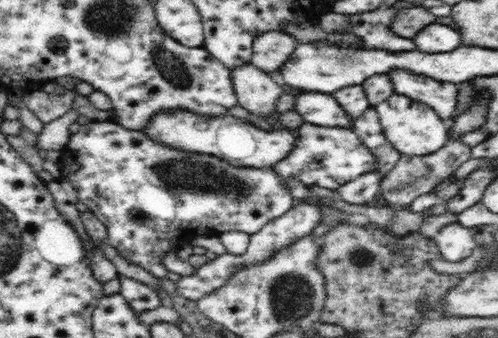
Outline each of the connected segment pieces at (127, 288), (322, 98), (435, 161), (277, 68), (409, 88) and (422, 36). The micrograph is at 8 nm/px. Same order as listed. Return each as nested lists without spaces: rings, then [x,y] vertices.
[[[118,274],[117,277],[120,281],[119,293],[127,300],[130,314],[154,310],[161,305],[157,292],[150,286],[124,275]]]
[[[301,92],[296,96],[295,112],[298,112],[306,123],[338,128],[352,128],[353,120],[342,109],[342,106],[328,93]]]
[[[449,141],[441,150],[428,156],[406,156],[402,155],[391,171],[379,183],[382,198],[387,201],[388,206],[393,208],[409,208],[411,202],[421,194],[432,191],[440,182],[448,179],[448,176],[458,170],[464,162],[472,157],[470,146],[461,141]]]
[[[282,30],[264,32],[254,38],[249,63],[276,78],[297,45],[297,40]]]
[[[400,69],[388,74],[396,93],[430,106],[442,121],[456,114],[459,88],[455,84]]]
[[[438,22],[420,30],[413,41],[418,51],[428,54],[447,53],[461,45],[460,33],[455,28]]]

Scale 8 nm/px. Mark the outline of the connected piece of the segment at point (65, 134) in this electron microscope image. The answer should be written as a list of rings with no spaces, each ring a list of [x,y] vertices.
[[[74,110],[56,118],[53,122],[45,124],[42,133],[38,135],[36,147],[45,151],[55,150],[62,151],[69,142],[71,133],[70,125],[80,117]]]

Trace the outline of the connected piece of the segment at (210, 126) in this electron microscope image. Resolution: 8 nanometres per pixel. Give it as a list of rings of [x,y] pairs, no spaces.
[[[173,111],[157,115],[140,132],[148,134],[155,142],[160,142],[163,146],[170,146],[183,152],[210,154],[221,160],[226,160],[236,167],[262,169],[285,160],[299,138],[298,129],[276,128],[273,131],[264,132],[253,124],[232,116],[202,117],[194,113],[186,113],[186,111]]]

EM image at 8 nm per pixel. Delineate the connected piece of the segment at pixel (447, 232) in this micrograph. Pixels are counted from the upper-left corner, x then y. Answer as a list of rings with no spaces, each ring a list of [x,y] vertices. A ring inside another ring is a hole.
[[[458,223],[444,226],[435,236],[441,258],[448,262],[464,260],[472,254],[477,246],[471,228],[465,228]]]

